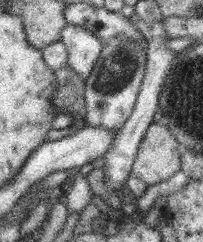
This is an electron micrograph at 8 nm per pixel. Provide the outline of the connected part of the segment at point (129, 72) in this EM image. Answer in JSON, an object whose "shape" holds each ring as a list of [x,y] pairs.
{"shape":[[[124,32],[115,34],[103,44],[101,55],[93,65],[93,71],[85,79],[85,125],[105,130],[119,130],[123,127],[134,110],[142,79],[145,77],[146,63],[147,51],[133,39],[129,39]]]}

